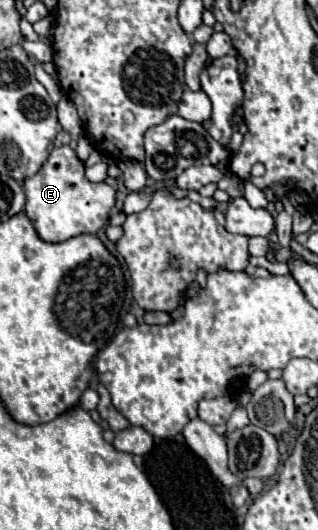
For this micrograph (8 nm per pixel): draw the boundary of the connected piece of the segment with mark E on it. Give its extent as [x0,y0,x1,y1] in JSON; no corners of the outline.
[24,145,116,243]

